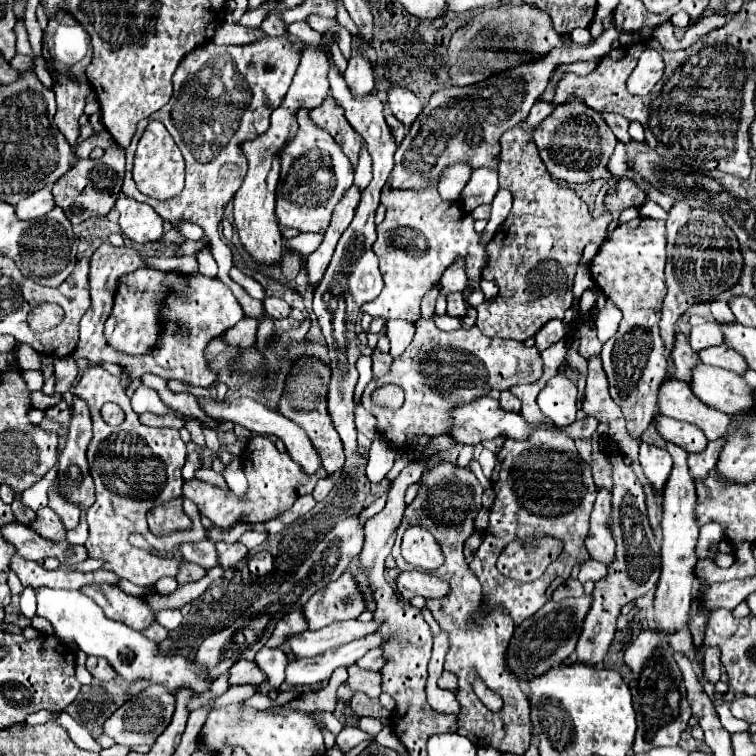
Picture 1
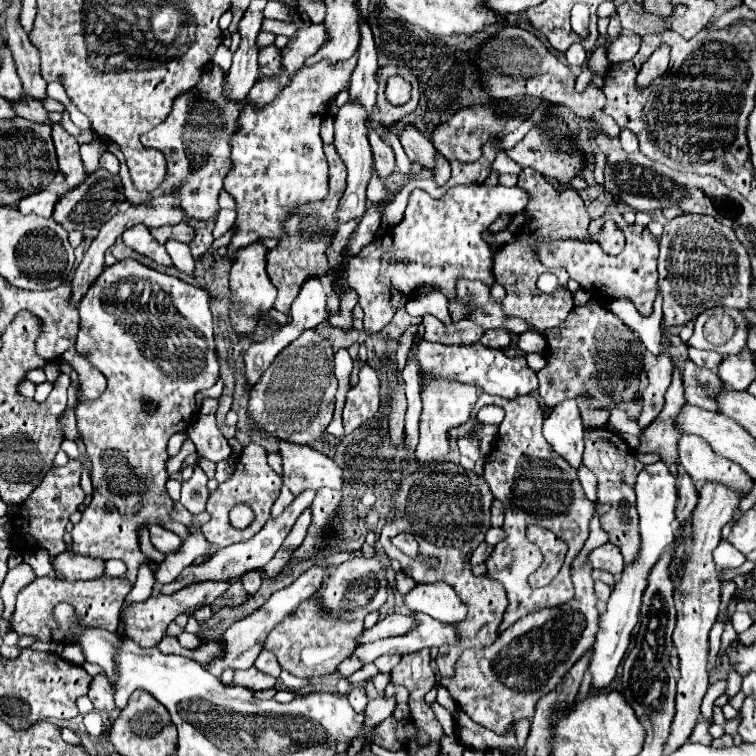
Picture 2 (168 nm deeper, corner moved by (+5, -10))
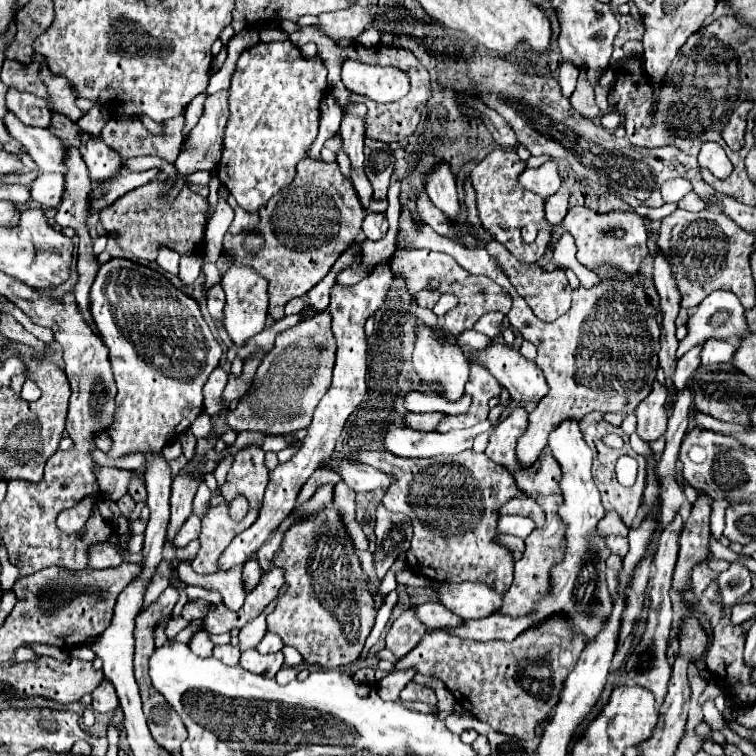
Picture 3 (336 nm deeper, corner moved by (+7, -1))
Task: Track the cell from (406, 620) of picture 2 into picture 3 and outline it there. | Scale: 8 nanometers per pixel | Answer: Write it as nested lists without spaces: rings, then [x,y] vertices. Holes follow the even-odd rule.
[[[429,601],[423,605],[413,605],[413,611],[417,611],[417,619],[421,619],[421,623],[425,623],[425,627],[447,627],[447,625],[459,625],[461,617],[453,615],[451,611],[447,611],[441,603]]]

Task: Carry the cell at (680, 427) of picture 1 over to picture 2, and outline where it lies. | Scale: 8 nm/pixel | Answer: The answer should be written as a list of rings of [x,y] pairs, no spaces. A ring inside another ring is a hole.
[[[683,434],[679,440],[679,464],[695,486],[717,482],[741,494],[749,494],[753,488],[753,478],[739,464],[715,454],[707,440],[693,434]]]

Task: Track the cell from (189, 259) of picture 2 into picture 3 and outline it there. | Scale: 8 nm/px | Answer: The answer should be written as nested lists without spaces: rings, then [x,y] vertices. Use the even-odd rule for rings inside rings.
[[[185,253],[185,255],[181,255],[179,277],[181,277],[183,285],[191,285],[199,277],[201,265],[203,265],[203,259],[201,259],[199,253]]]

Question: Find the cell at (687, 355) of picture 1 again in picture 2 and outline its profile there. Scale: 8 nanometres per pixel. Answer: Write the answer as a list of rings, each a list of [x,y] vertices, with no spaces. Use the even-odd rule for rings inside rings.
[[[691,360],[685,362],[683,368],[683,386],[685,386],[685,396],[691,406],[699,406],[711,412],[719,412],[717,406],[717,394],[723,390],[723,382],[717,376],[717,372],[699,368],[691,364]]]

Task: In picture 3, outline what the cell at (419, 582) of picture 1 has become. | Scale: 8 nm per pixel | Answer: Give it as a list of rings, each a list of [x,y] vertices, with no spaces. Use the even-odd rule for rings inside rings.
[[[437,583],[437,599],[461,619],[479,619],[501,607],[501,595],[483,583]]]

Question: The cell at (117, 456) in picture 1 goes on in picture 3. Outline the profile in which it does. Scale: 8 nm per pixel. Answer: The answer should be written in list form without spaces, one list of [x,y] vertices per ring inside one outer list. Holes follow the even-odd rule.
[[[111,259],[99,267],[97,277],[91,285],[91,315],[101,335],[103,343],[109,349],[109,361],[113,377],[117,383],[115,397],[115,417],[113,423],[105,429],[111,437],[111,449],[107,451],[109,459],[119,459],[129,453],[161,453],[163,445],[175,435],[189,429],[195,417],[203,411],[203,385],[211,371],[219,365],[221,345],[209,331],[199,303],[171,285],[171,281],[135,261],[129,259]]]

